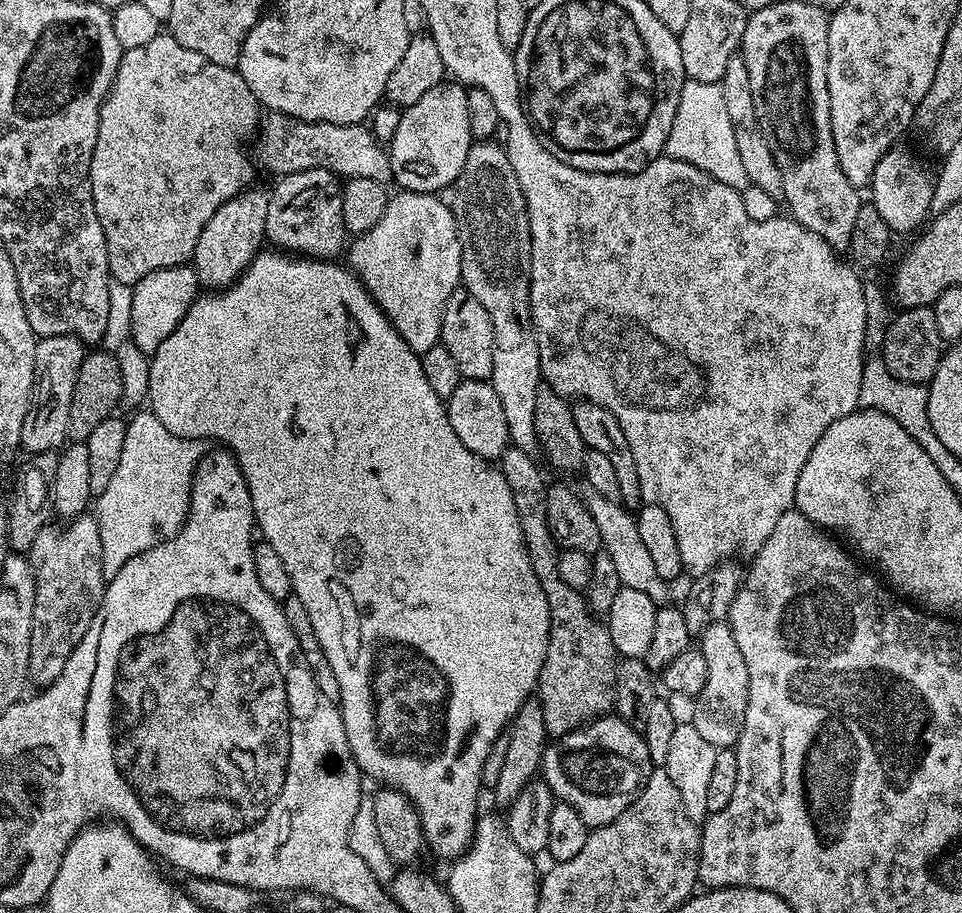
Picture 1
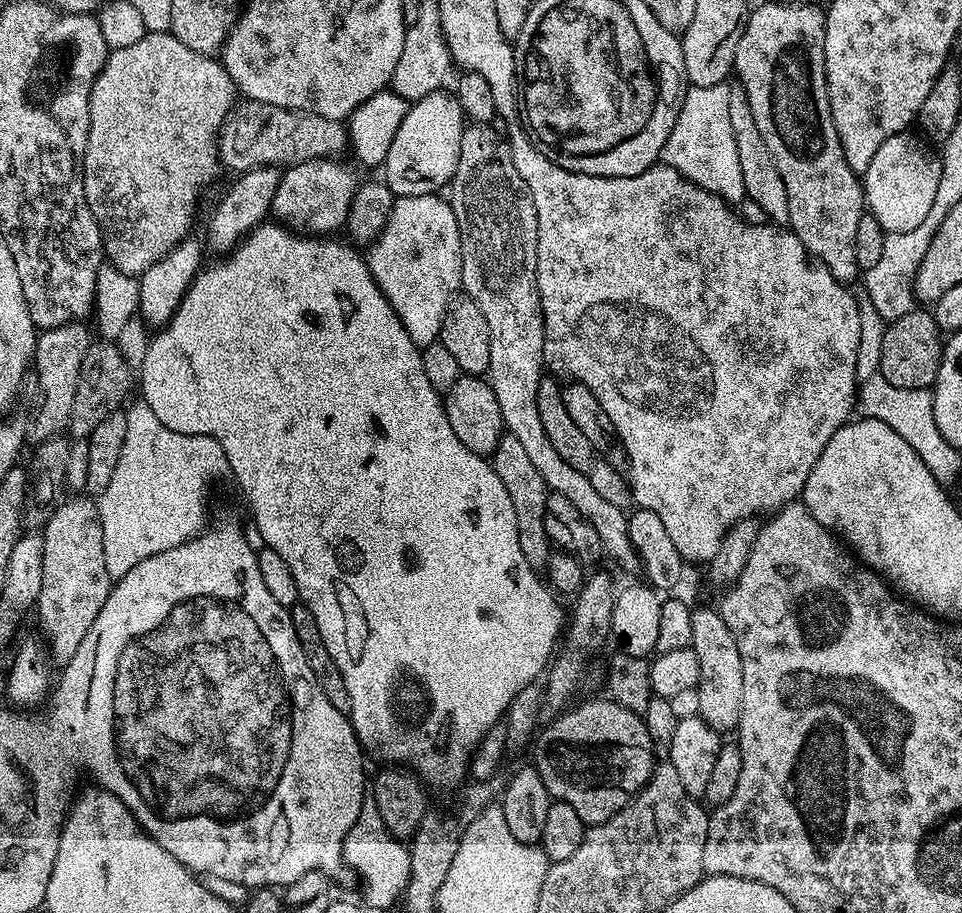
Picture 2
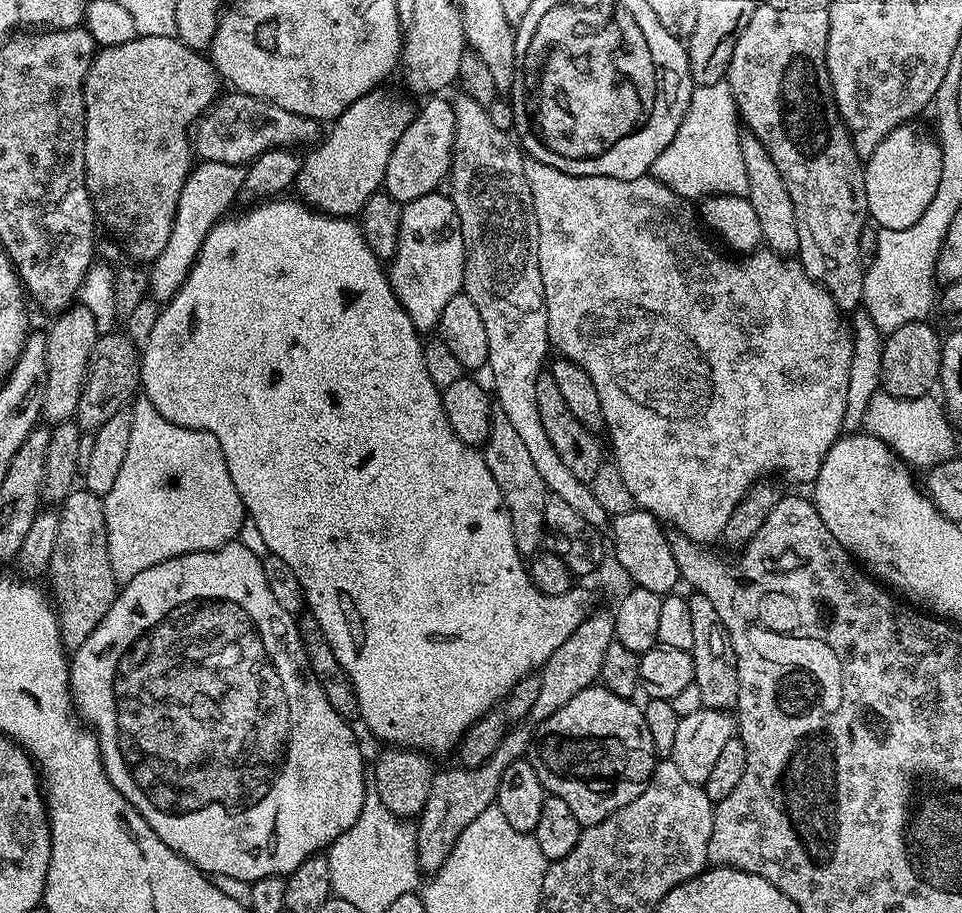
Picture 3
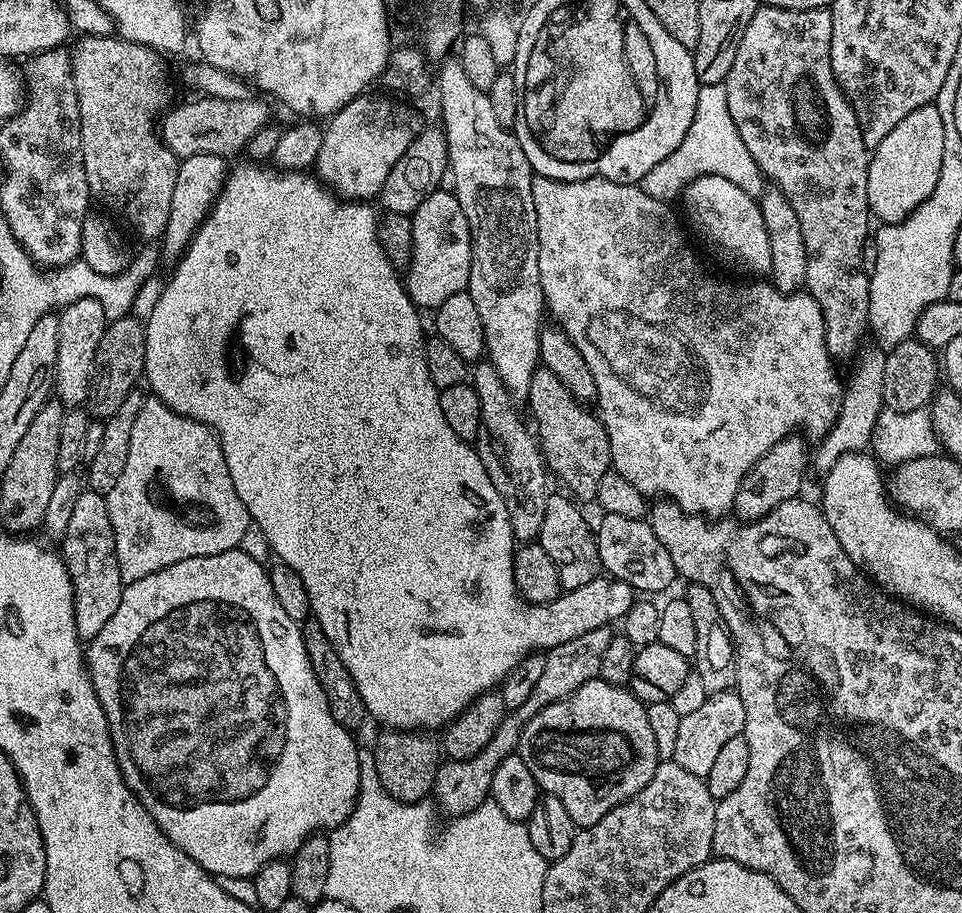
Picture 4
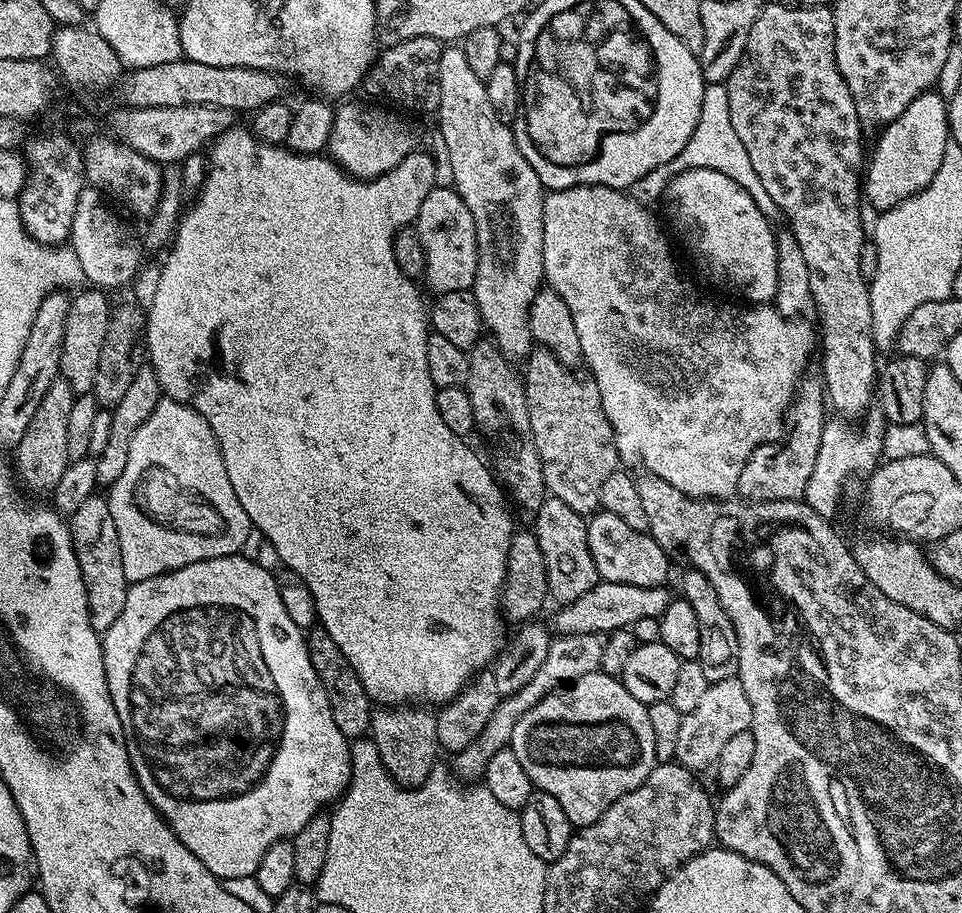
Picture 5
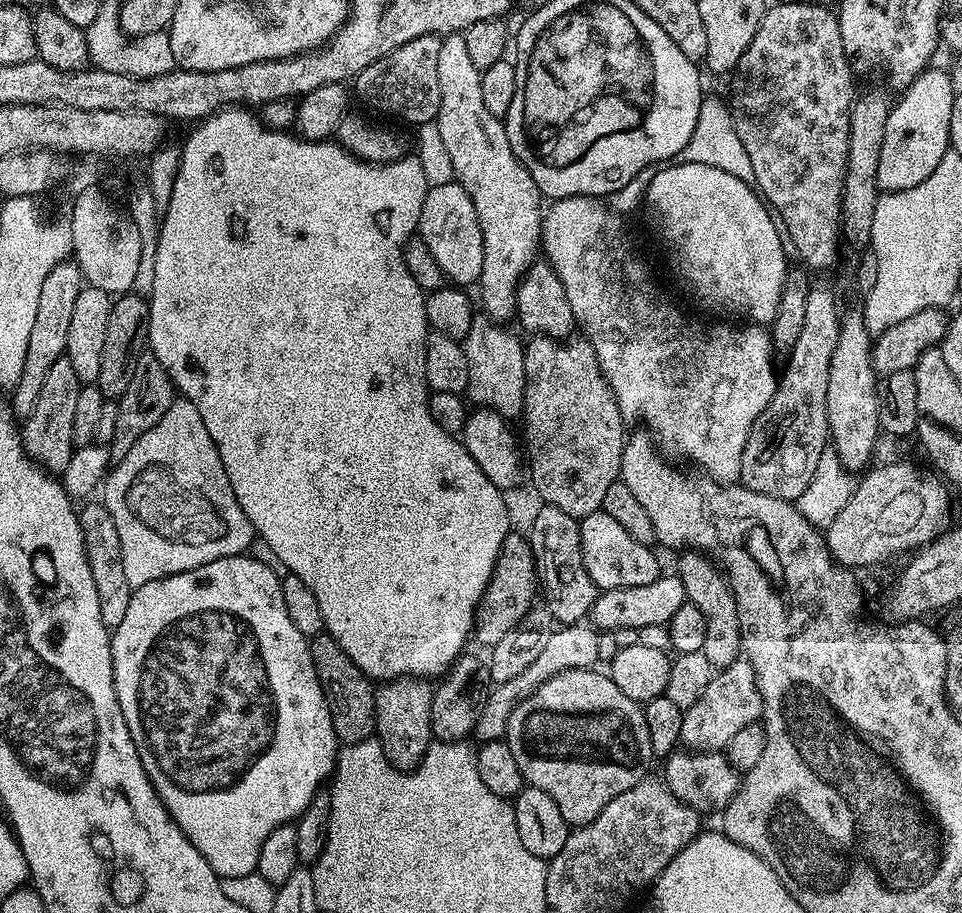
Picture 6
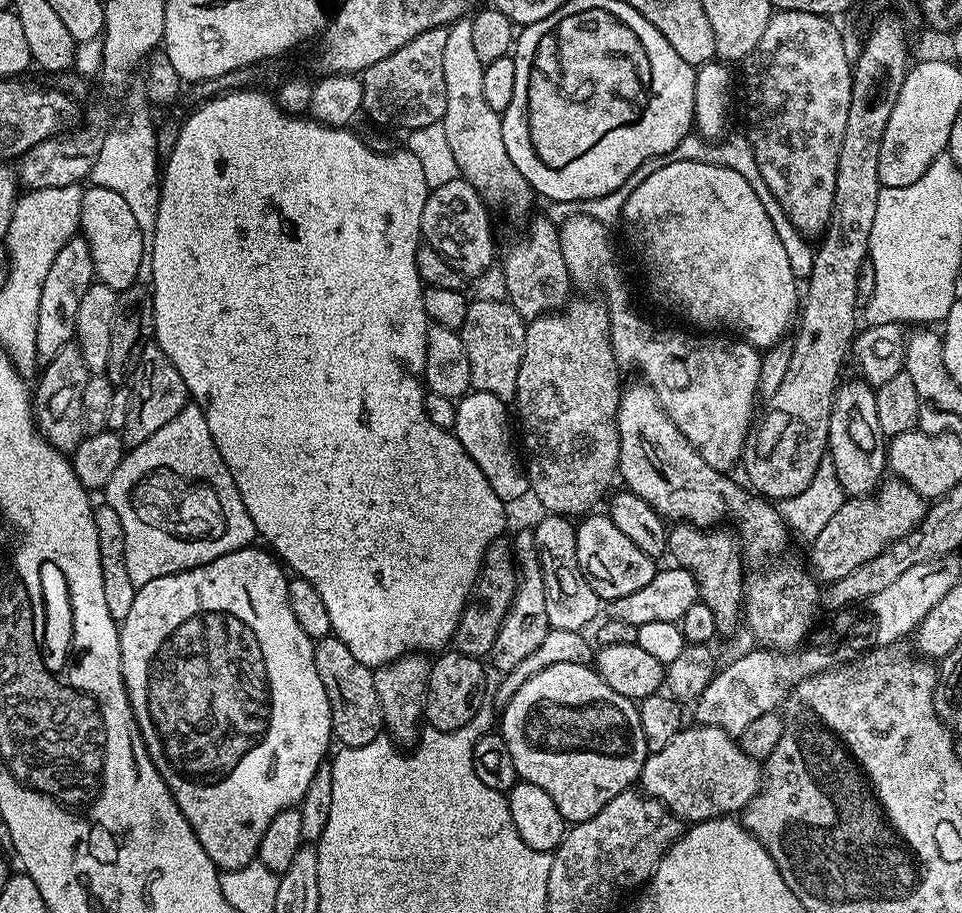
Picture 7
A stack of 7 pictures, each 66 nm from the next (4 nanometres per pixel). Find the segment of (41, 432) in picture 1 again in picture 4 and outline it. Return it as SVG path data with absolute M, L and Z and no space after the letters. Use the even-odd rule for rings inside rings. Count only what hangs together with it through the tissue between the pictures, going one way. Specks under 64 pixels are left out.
M78 298L78 302L70 302L59 309L58 315L58 366L56 367L56 382L54 385L55 399L64 405L65 409L81 407L88 399L88 393L92 391L92 376L96 372L96 355L98 354L98 342L102 342L104 328L108 324L106 312L102 310L94 298Z

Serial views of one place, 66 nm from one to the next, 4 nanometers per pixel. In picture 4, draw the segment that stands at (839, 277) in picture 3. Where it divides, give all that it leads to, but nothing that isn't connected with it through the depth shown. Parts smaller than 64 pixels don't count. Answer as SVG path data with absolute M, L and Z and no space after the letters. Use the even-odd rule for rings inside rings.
M757 7L754 18L750 18L750 26L742 34L742 42L738 42L738 54L734 54L734 66L730 66L730 74L723 82L726 90L726 106L730 106L730 118L734 118L734 126L738 126L738 134L742 142L746 142L746 150L750 150L750 158L759 166L765 177L786 196L786 202L794 206L794 214L798 214L798 226L802 226L802 242L806 242L806 278L805 289L814 297L822 310L824 333L827 349L833 359L851 359L859 353L865 343L864 335L870 331L868 315L870 314L870 276L864 262L864 246L870 240L868 220L868 162L870 149L862 142L862 130L858 126L858 118L844 97L844 91L834 78L834 70L830 66L830 38L832 37L832 14L828 8L811 8L810 10L786 10L785 8Z

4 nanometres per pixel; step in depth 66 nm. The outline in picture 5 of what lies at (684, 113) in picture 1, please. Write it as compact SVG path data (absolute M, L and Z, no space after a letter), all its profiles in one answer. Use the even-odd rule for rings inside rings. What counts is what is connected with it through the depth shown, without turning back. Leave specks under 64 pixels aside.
M709 84L705 87L698 126L694 126L694 134L690 134L690 142L682 146L682 154L670 158L670 162L658 166L658 170L650 170L650 174L638 178L638 182L632 184L631 195L641 202L652 202L648 200L665 195L669 182L677 174L691 168L718 170L726 174L726 178L734 178L734 182L738 182L738 186L742 186L742 190L746 190L746 194L754 198L754 206L758 206L758 210L762 210L764 216L772 218L777 215L778 209L774 206L774 198L770 198L770 193L762 187L762 181L758 178L753 164L750 163L750 157L746 154L746 146L742 146L742 141L738 139L738 133L730 122L730 98L724 84Z

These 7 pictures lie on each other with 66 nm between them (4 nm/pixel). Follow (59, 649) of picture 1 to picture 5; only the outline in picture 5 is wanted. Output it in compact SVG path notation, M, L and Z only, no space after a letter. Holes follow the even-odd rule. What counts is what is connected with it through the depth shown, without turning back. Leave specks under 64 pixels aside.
M100 494L86 498L86 502L82 502L70 517L70 527L78 570L82 570L82 582L86 582L90 626L103 634L122 614L129 585L122 570L122 546L118 546L118 530L114 530L114 517L110 515L107 499Z

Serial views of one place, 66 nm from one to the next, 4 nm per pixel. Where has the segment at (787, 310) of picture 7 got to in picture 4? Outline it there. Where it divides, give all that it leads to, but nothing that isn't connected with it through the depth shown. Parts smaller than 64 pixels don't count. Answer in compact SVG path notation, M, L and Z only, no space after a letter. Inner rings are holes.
M699 176L688 183L683 200L688 211L687 223L692 223L718 251L725 252L746 271L756 272L752 274L764 274L771 269L770 238L766 238L766 222L762 222L757 197L746 194L742 186L734 186L734 182L726 182L721 176Z

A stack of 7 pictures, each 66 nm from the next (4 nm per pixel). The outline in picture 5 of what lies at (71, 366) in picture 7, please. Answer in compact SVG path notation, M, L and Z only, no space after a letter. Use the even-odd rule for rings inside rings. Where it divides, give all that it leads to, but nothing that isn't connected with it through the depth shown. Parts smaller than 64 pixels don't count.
M62 378L50 382L50 390L46 390L42 402L38 402L38 410L34 413L34 418L30 418L30 426L26 426L26 434L22 434L22 442L16 444L14 472L19 483L29 493L50 494L54 486L58 486L62 474L66 474L66 466L70 462L66 454L66 437L70 430L70 406L74 406L76 397L70 382Z

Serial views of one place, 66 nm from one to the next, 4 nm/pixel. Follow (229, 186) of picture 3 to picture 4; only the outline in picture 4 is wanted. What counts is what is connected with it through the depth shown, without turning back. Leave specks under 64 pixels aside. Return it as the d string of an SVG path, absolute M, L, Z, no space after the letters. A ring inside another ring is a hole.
M196 154L185 157L175 176L174 193L170 200L170 215L166 222L166 230L160 239L161 257L167 265L175 265L184 255L193 235L208 216L209 210L227 180L228 165L225 157L210 154Z

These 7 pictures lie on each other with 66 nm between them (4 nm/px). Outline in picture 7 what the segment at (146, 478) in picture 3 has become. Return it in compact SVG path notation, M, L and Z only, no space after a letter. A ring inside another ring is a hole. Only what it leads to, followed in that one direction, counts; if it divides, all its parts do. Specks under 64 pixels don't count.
M190 402L181 412L174 414L174 418L170 418L170 422L162 426L162 430L150 434L146 442L127 449L118 470L114 470L114 478L110 478L108 485L102 489L102 496L114 510L114 514L118 514L118 519L122 521L122 534L126 538L126 571L130 573L130 582L134 582L137 589L146 586L146 582L154 582L154 578L166 578L170 574L185 572L203 564L215 564L222 554L230 554L239 548L247 548L257 539L254 522L250 514L246 514L246 506L242 506L242 494L234 494L232 500L220 498L220 500L232 502L230 510L240 510L240 516L232 516L232 532L240 532L232 540L218 540L216 544L196 542L194 550L192 546L184 550L184 546L178 546L176 522L138 522L128 506L126 494L130 486L146 470L160 466L160 464L168 464L188 476L208 478L222 492L226 492L226 488L238 490L238 486L234 486L234 478L218 446L214 446L214 438L210 434L210 426L206 426L204 412L195 402ZM234 520L240 520L240 522L234 522Z

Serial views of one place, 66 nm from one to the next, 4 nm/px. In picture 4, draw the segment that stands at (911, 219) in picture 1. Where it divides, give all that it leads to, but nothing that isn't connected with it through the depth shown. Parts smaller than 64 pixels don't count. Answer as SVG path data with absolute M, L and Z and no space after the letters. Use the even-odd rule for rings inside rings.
M935 103L922 106L914 110L914 114L906 114L877 148L871 149L868 162L868 206L873 217L880 219L881 225L903 224L906 217L930 194L934 194L934 186L938 186L938 174L942 170L942 138L944 127L942 126L942 114L938 114Z

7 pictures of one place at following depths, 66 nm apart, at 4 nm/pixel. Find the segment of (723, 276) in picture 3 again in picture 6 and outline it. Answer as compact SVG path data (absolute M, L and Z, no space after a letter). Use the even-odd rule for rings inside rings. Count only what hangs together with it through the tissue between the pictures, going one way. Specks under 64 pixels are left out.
M571 196L565 200L557 200L544 213L542 225L542 250L546 256L547 263L562 278L562 286L566 290L566 299L570 302L570 310L574 310L574 318L579 331L594 346L594 354L600 363L602 374L608 380L610 390L618 402L620 412L625 421L645 420L647 427L654 433L655 439L665 449L677 452L688 460L693 460L711 479L719 484L730 484L739 481L740 467L742 466L742 450L746 450L746 442L752 433L754 422L766 410L766 406L774 398L778 383L778 368L772 365L772 348L774 352L774 341L767 327L753 324L751 322L741 323L741 328L735 328L732 324L703 324L700 320L691 320L683 316L672 304L664 304L664 296L660 293L658 285L652 281L652 272L644 265L644 260L631 248L624 244L624 224L619 215L613 212L611 207L603 199L595 196Z

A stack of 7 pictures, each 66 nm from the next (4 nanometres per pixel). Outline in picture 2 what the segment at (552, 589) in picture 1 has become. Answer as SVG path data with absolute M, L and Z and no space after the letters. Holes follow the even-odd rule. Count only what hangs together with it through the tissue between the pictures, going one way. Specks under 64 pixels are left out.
M505 434L492 451L490 463L494 474L502 478L502 486L506 486L506 494L510 494L510 503L514 506L514 518L518 526L518 542L522 545L522 554L526 554L526 562L537 570L548 567L548 557L554 545L550 539L548 520L548 494L546 482L542 482L542 474L530 462L526 449L518 443L518 438Z

